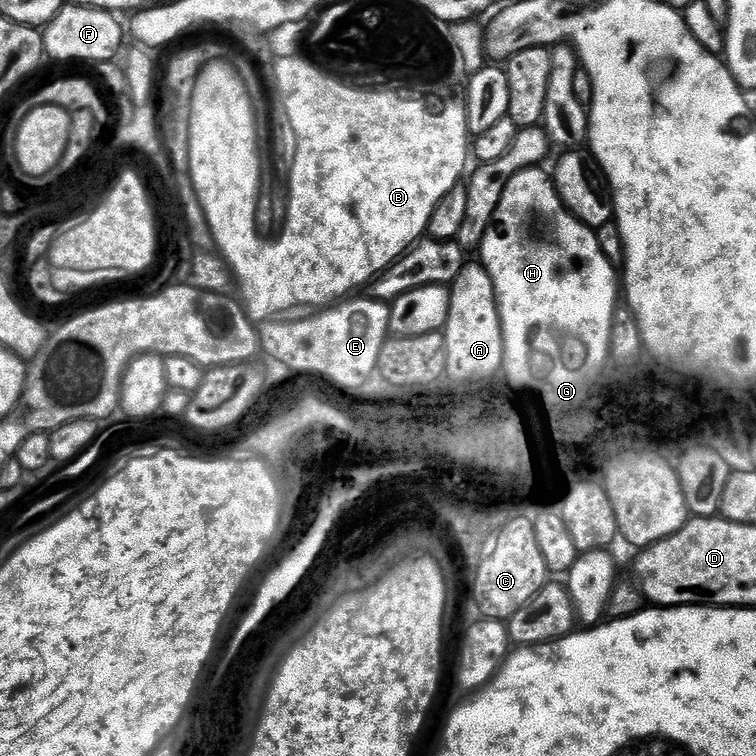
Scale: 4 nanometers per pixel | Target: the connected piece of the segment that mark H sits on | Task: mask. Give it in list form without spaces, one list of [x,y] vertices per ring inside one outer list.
[[[543,167],[527,168],[518,174],[514,174],[514,178],[510,178],[510,182],[504,187],[504,192],[500,195],[498,202],[498,210],[494,214],[492,224],[486,230],[484,240],[480,243],[478,249],[479,263],[490,274],[490,278],[496,287],[496,301],[500,307],[500,325],[502,326],[502,334],[504,342],[522,342],[528,337],[528,331],[531,328],[537,328],[539,324],[560,324],[560,328],[568,328],[568,332],[580,332],[580,336],[584,336],[584,340],[588,340],[588,348],[604,350],[605,342],[613,342],[614,334],[612,334],[612,315],[616,312],[616,288],[618,292],[618,272],[613,268],[612,263],[602,254],[602,246],[598,242],[596,232],[591,228],[587,228],[577,216],[573,216],[568,211],[568,207],[562,202],[562,198],[558,194],[555,183],[544,173]]]

